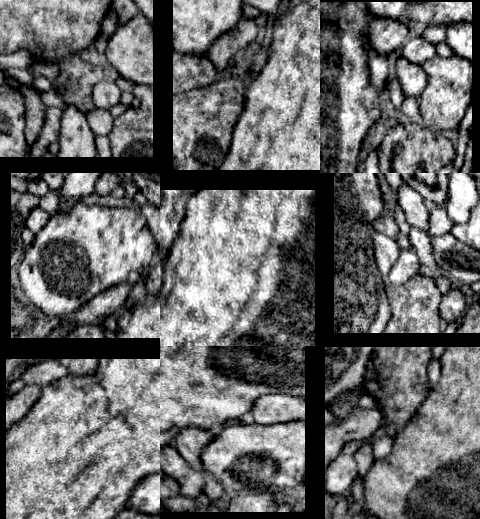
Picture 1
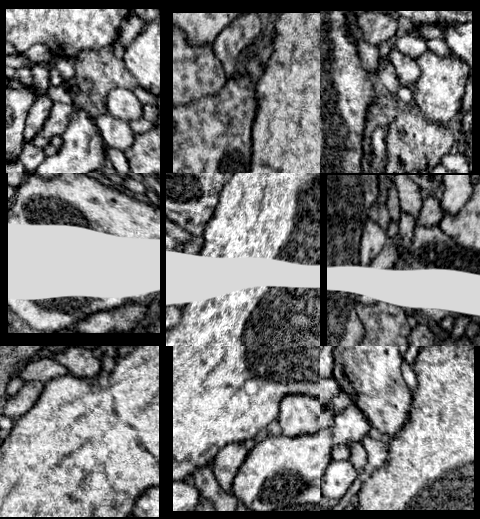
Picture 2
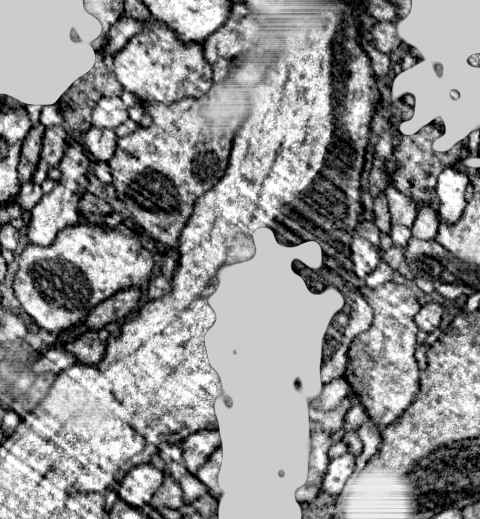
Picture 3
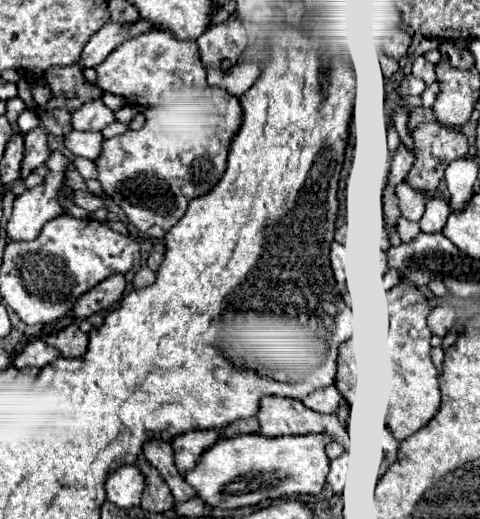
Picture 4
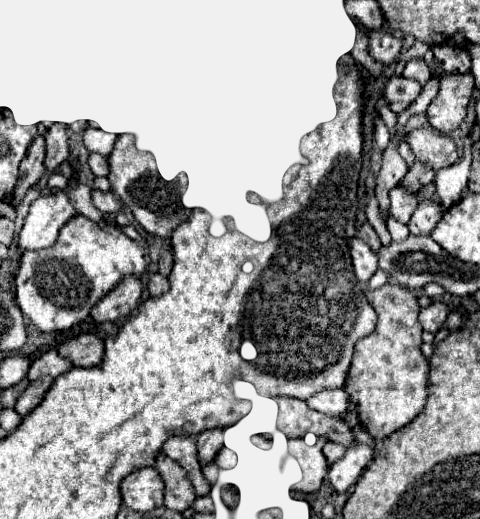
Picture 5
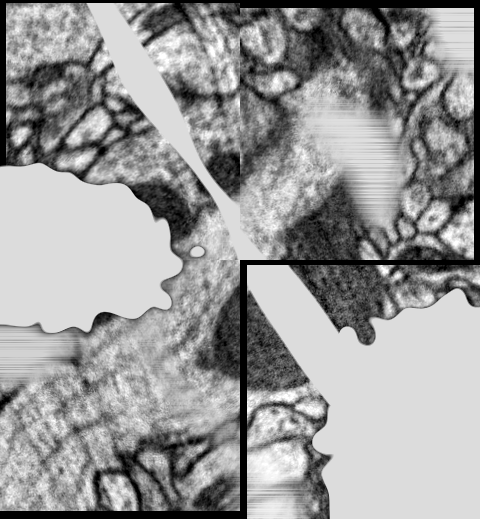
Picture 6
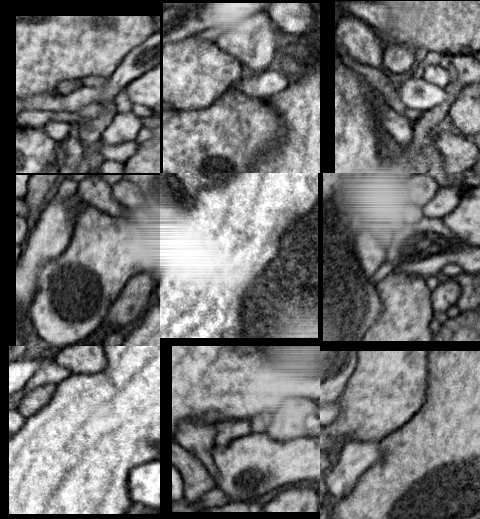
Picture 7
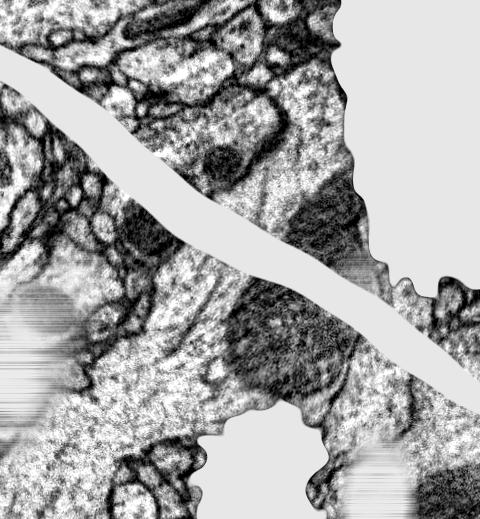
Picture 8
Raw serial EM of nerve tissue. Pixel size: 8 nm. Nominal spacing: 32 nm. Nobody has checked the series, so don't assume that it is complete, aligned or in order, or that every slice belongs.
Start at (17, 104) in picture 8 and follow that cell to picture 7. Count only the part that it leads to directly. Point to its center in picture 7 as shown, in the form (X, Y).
(34, 120)

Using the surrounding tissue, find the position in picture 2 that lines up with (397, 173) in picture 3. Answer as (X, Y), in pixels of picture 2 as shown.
(392, 163)

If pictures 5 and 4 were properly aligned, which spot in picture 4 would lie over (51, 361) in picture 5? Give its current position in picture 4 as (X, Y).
(38, 353)

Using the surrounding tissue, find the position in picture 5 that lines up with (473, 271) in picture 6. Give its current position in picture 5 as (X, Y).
(453, 277)

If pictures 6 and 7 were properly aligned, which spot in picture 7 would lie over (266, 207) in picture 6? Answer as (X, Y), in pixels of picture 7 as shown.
(259, 198)

